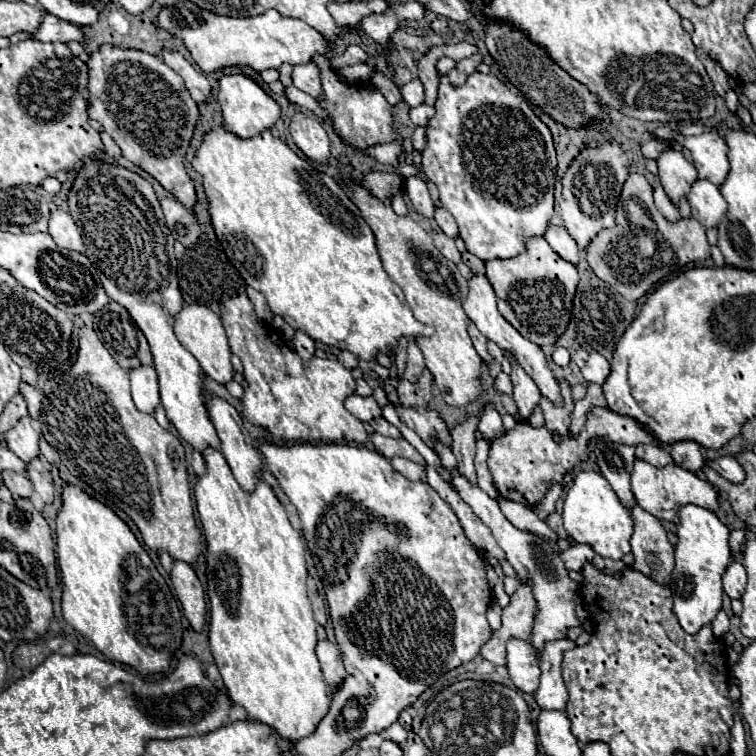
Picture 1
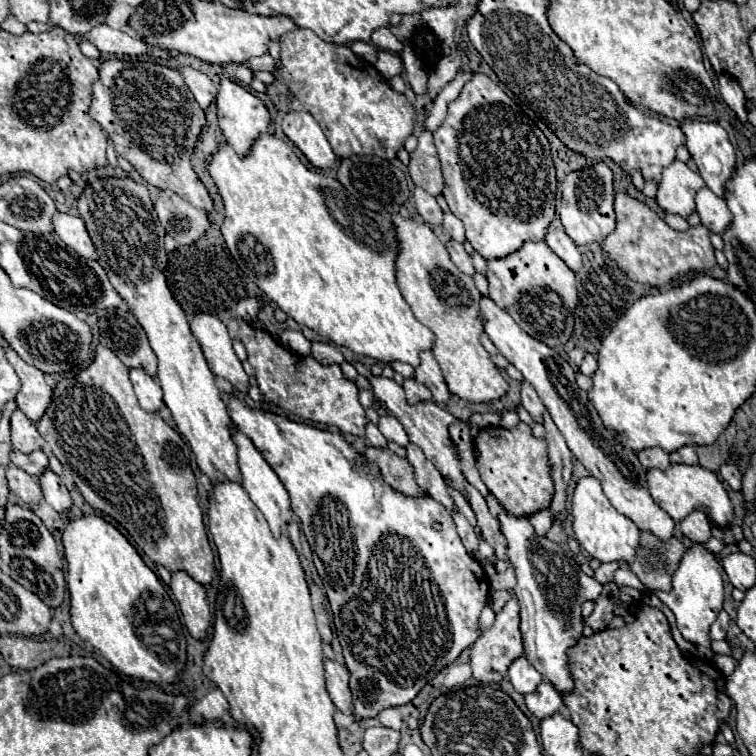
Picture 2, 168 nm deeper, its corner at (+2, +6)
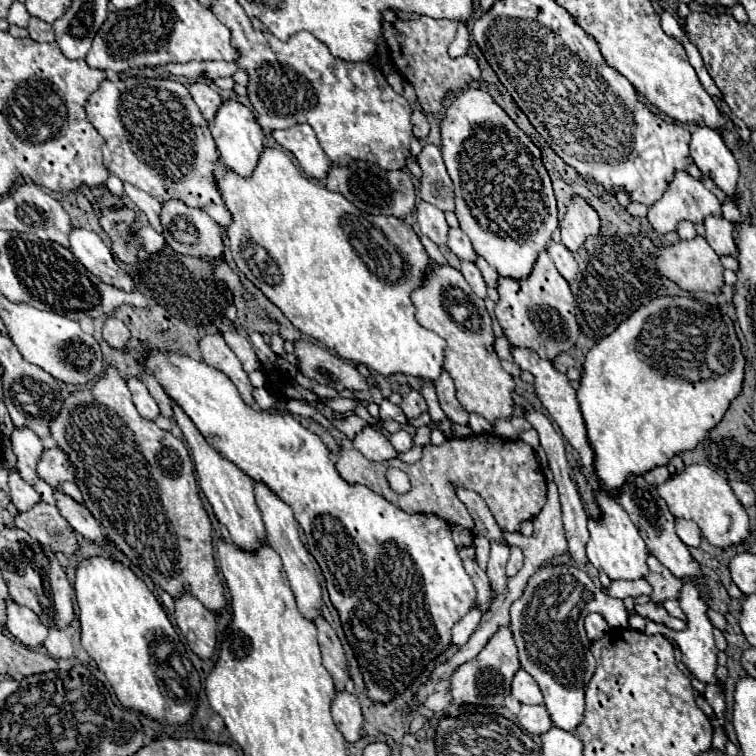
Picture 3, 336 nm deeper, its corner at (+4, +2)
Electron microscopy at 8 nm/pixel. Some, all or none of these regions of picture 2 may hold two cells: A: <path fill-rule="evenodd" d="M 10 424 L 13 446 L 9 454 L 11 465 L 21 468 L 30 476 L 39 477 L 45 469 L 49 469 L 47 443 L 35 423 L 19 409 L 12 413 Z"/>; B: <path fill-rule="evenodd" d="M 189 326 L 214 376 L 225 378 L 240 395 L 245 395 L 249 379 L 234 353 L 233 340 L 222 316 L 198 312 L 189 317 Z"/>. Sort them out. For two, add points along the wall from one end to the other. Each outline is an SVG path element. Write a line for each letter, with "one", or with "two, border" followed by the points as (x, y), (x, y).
A: two, border (45, 450), (36, 449), (30, 453), (13, 451)
B: one

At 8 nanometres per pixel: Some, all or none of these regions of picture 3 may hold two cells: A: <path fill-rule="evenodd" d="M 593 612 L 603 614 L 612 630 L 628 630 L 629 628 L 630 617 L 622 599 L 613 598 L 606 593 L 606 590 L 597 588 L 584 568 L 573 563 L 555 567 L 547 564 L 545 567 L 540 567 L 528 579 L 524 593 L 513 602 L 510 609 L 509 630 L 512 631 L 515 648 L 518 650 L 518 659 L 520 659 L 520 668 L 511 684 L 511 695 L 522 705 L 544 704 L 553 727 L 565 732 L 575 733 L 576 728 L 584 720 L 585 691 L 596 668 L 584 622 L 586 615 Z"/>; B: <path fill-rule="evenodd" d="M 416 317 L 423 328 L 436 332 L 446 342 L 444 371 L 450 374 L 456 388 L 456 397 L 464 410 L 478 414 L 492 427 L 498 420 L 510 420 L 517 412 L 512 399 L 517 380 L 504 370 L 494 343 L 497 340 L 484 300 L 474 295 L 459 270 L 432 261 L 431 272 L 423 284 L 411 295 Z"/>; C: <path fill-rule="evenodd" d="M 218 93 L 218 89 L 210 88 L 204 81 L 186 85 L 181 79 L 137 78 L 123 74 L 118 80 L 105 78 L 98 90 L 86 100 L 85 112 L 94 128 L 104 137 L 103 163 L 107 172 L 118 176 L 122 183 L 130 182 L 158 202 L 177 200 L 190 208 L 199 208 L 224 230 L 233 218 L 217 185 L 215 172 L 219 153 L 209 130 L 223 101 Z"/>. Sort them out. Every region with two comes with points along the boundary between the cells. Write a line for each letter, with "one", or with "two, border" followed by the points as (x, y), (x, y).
A: two, border (520, 667), (538, 686), (542, 694), (543, 703)
B: one
C: two, border (187, 85), (187, 90), (199, 112), (210, 123)

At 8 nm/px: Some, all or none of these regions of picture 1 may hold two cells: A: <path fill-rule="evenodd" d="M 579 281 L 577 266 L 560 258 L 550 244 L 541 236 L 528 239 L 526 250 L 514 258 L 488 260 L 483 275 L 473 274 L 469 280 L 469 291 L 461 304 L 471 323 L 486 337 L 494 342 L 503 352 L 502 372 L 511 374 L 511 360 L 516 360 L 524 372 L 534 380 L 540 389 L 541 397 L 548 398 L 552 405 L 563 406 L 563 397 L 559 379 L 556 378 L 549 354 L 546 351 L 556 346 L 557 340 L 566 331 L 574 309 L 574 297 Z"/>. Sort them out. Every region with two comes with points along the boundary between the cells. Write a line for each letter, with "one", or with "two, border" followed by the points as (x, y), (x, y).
A: two, border (485, 274), (495, 294), (497, 310), (525, 337), (546, 350)

